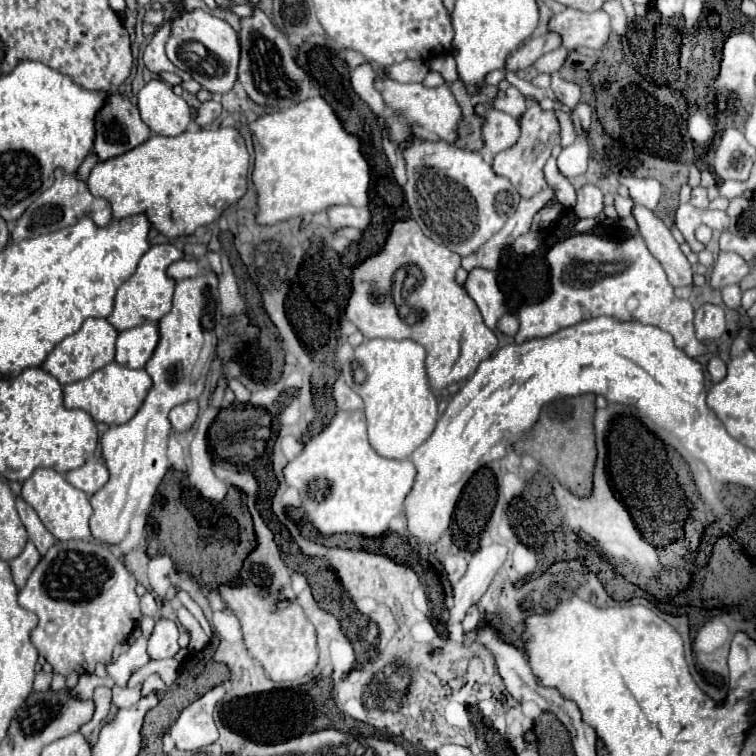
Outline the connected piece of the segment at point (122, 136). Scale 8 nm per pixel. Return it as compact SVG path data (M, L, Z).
M111 94L95 116L93 152L99 160L115 158L151 136L137 106L123 94Z

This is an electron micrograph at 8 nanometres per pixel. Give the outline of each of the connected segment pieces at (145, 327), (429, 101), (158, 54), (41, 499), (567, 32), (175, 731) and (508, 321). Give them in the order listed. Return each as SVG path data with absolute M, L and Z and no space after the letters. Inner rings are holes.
M147 322L125 330L117 336L115 344L115 362L127 368L143 368L151 358L159 342L159 332L155 322Z
M377 80L375 86L381 90L385 106L391 108L393 112L399 112L399 116L405 118L409 124L413 124L423 136L443 138L449 144L453 144L459 138L459 122L463 114L447 84L439 88L425 88L423 84L399 84L393 80Z
M167 22L165 26L161 26L161 28L155 32L155 36L149 40L149 44L147 44L147 48L145 48L145 54L143 54L145 66L147 66L153 74L167 70L167 72L179 74L183 80L189 80L191 76L189 76L187 72L179 70L175 64L171 64L169 58L165 56L165 42L167 42L167 38L169 38L169 22Z
M51 468L35 470L21 488L21 498L37 512L43 526L57 538L57 540L85 540L91 538L89 532L89 516L91 504L83 490L71 486L63 474Z
M565 8L563 12L551 16L547 30L559 32L563 46L567 50L575 50L579 46L601 50L609 38L611 26L609 26L609 16L603 10L579 12Z
M215 686L179 714L175 724L169 728L169 736L175 740L179 750L199 750L219 738L213 722L213 708L223 696L225 688Z
M505 314L505 316L499 320L499 324L497 324L497 330L503 332L505 336L515 336L517 328L519 328L519 322L517 322L517 318L515 318L513 314Z

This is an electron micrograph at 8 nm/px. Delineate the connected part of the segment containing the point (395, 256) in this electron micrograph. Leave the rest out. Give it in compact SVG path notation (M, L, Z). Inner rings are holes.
M397 220L383 244L383 248L365 258L361 264L351 268L351 296L347 300L345 318L353 322L361 334L371 338L393 338L393 340L415 340L417 344L423 344L427 350L427 378L429 386L439 390L445 388L451 382L463 382L469 376L473 376L475 368L487 360L495 348L497 348L497 336L493 330L489 330L483 324L483 318L475 306L475 302L467 296L463 286L455 282L455 270L461 266L461 256L451 252L449 248L443 248L435 244L433 240L427 240L423 236L423 230L419 224L409 220Z

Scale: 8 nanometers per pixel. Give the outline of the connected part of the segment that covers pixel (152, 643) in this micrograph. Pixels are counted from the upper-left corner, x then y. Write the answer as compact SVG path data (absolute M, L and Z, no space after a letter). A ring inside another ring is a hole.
M157 620L155 630L149 638L149 658L159 660L159 658L173 658L175 652L179 650L177 644L177 624L171 620Z

